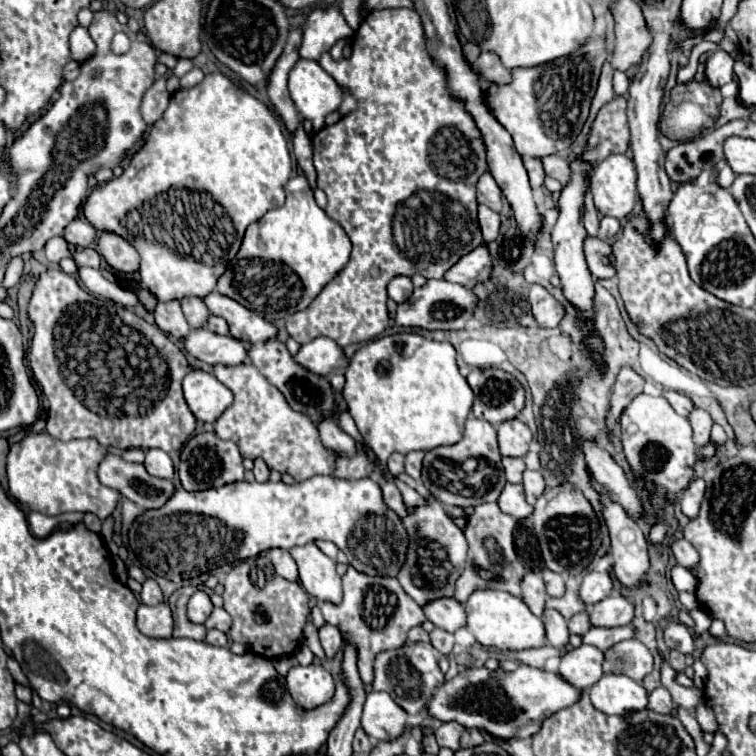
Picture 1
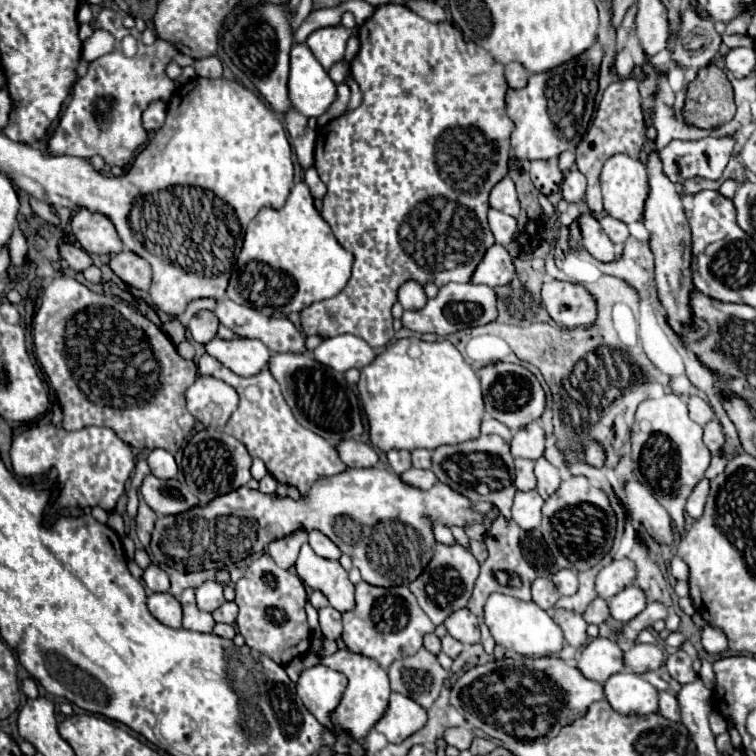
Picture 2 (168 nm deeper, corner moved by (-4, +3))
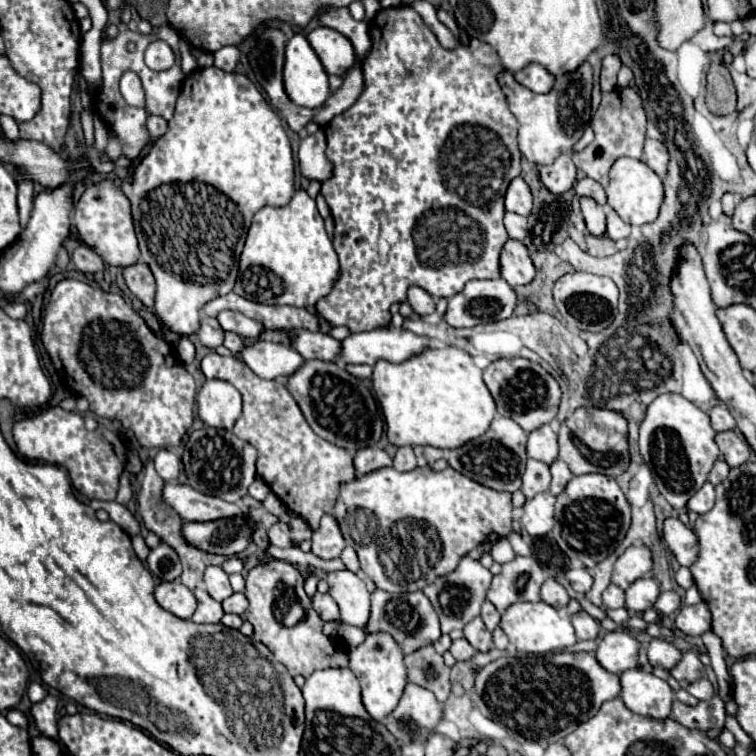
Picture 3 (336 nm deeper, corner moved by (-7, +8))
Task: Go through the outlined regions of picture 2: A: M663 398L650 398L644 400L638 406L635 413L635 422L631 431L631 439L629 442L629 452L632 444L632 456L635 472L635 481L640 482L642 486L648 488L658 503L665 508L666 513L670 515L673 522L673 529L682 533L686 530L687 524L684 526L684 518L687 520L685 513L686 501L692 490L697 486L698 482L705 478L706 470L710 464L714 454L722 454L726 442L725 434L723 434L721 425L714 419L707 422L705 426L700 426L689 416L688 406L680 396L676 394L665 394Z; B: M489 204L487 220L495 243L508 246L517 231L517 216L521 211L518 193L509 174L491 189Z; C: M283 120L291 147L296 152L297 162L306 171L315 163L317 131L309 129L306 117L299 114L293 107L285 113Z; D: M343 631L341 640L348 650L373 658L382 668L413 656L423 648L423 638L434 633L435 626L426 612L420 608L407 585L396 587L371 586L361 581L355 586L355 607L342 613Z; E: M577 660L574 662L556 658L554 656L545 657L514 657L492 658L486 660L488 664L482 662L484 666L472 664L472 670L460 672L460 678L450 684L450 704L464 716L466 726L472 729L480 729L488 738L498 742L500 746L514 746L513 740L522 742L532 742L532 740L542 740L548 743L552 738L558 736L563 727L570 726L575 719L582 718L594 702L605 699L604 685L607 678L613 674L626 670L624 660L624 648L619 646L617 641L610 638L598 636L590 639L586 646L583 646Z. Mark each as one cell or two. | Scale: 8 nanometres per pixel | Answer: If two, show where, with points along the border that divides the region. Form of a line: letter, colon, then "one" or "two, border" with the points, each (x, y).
A: two, border (703, 426), (702, 441), (713, 454)
B: two, border (490, 207), (503, 213), (516, 217)
C: one
D: one
E: two, border (575, 661), (576, 666), (587, 677), (602, 684)

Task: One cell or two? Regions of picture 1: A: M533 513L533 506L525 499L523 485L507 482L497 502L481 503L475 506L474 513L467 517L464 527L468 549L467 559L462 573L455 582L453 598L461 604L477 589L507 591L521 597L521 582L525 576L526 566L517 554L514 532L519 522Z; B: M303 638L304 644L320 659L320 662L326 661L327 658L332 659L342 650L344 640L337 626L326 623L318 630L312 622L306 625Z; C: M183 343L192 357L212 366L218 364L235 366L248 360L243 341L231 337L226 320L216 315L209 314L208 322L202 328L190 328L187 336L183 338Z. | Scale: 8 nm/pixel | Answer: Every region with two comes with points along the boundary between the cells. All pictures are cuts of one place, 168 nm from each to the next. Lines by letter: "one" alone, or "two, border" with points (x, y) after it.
A: two, border (497, 502), (496, 504), (503, 512), (510, 514), (518, 522)
B: two, border (319, 630), (318, 639), (327, 657)
C: two, border (205, 325), (213, 332), (229, 334)

